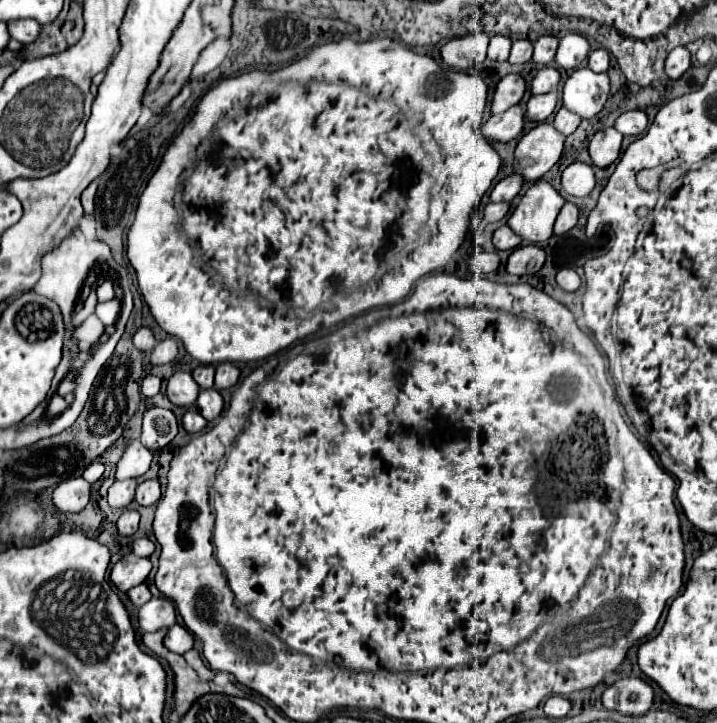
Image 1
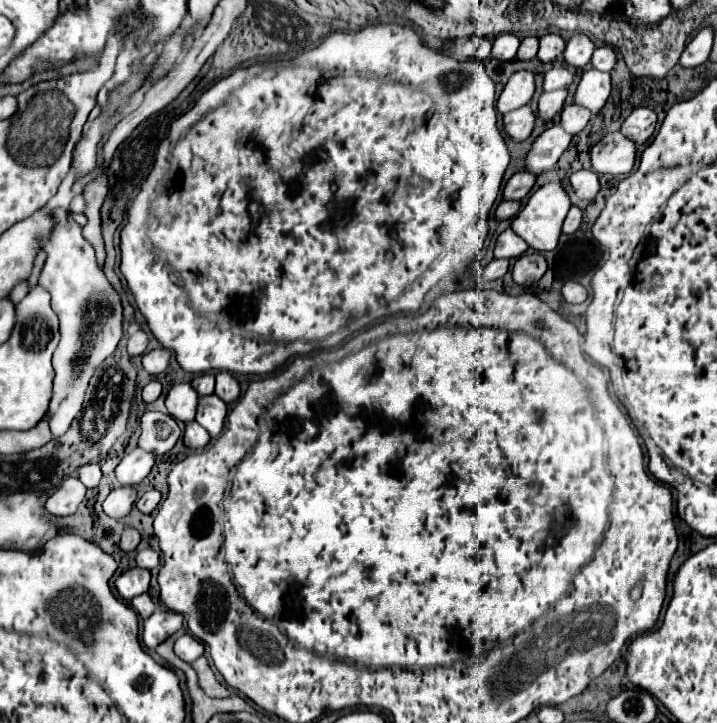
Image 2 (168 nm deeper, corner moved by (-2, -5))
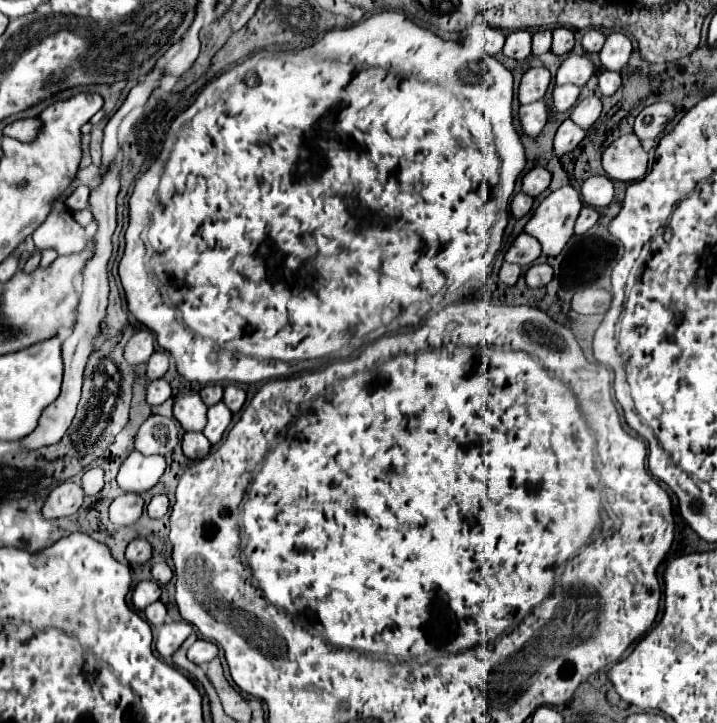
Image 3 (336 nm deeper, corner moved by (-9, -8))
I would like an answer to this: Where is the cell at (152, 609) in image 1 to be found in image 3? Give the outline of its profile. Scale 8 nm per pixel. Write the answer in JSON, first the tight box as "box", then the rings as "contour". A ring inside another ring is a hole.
{"box":[155,622,191,660],"contour":[[[165,622],[161,628],[159,628],[159,638],[155,642],[155,648],[157,652],[169,660],[175,650],[187,640],[187,636],[191,634],[191,624],[187,622]]]}

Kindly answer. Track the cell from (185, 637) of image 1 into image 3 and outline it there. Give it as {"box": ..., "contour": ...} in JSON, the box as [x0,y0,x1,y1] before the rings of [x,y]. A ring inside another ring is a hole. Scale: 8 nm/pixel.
{"box":[187,640,219,666],"contour":[[[197,640],[197,642],[189,648],[189,652],[187,652],[189,660],[195,662],[195,664],[199,664],[199,666],[211,662],[217,654],[219,654],[219,648],[217,648],[213,642],[207,642],[207,640]]]}

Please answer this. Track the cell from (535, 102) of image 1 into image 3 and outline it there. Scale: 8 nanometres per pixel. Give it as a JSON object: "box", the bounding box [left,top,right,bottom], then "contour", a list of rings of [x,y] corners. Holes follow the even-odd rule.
{"box":[553,84,581,112],"contour":[[[563,84],[563,86],[555,86],[553,90],[553,104],[557,112],[565,112],[569,108],[573,108],[577,104],[581,88],[575,84]]]}

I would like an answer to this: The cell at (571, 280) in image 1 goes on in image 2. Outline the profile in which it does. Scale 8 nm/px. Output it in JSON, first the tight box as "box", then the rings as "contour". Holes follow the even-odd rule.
{"box":[562,281,588,303],"contour":[[[568,281],[568,283],[564,283],[564,287],[562,287],[562,297],[564,297],[566,303],[582,303],[582,301],[586,301],[588,291],[586,291],[580,283]]]}

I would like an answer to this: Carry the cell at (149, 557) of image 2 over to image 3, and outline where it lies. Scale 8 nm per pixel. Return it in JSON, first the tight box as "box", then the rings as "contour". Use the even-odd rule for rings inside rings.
{"box":[151,562,173,584],"contour":[[[157,562],[151,566],[151,572],[153,572],[153,580],[159,582],[159,584],[167,584],[171,578],[173,578],[173,572],[171,568],[167,566],[167,562]]]}

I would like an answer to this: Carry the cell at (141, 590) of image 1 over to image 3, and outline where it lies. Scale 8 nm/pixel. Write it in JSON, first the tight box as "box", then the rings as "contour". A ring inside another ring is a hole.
{"box":[145,602,167,626],"contour":[[[153,602],[151,606],[145,608],[145,616],[147,616],[149,624],[153,624],[153,626],[161,626],[161,624],[165,622],[167,608],[163,606],[163,602]]]}

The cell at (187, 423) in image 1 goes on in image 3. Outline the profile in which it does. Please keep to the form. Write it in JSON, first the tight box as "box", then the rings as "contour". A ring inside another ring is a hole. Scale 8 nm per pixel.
{"box":[183,432,211,460],"contour":[[[185,432],[183,440],[183,454],[191,460],[199,460],[199,458],[205,458],[211,450],[211,444],[209,440],[201,434],[201,432]]]}

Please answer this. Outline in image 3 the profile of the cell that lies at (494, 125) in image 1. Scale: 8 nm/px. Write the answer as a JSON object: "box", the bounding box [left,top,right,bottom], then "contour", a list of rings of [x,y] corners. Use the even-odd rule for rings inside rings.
{"box":[519,100,549,136],"contour":[[[543,100],[519,108],[521,128],[523,128],[523,132],[529,134],[529,136],[539,136],[539,132],[543,130],[547,118],[549,118],[549,112],[547,112],[547,106],[545,106]]]}

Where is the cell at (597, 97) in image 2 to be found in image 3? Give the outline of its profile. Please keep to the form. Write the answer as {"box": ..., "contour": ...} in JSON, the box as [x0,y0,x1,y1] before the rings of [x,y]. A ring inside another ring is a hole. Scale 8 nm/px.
{"box":[599,70,621,96],"contour":[[[605,70],[605,72],[599,76],[599,88],[601,88],[603,96],[615,94],[619,86],[621,86],[621,74],[619,74],[619,72],[609,72],[609,70]]]}

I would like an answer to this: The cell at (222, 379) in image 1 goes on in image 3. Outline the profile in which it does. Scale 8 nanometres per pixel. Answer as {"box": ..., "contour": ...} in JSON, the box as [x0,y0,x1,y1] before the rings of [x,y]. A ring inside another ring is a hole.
{"box":[223,386,245,412],"contour":[[[225,386],[225,394],[223,394],[223,402],[229,406],[231,412],[239,412],[245,404],[245,392],[239,386]]]}

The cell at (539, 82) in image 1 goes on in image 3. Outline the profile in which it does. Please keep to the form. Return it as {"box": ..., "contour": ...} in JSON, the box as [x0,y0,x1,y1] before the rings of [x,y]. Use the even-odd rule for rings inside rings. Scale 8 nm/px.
{"box":[555,54,595,86],"contour":[[[569,54],[559,66],[555,82],[557,84],[571,82],[577,86],[585,86],[587,80],[593,76],[593,72],[595,72],[595,66],[587,54]]]}

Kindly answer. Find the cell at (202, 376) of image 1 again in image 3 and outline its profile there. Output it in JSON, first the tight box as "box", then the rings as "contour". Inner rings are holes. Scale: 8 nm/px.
{"box":[199,384,223,406],"contour":[[[221,384],[203,386],[203,388],[199,390],[199,396],[203,398],[203,402],[205,402],[207,406],[213,406],[213,404],[221,402],[221,398],[223,398],[223,386],[221,386]]]}

